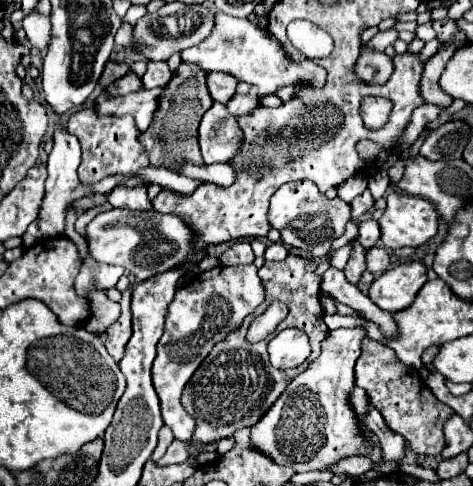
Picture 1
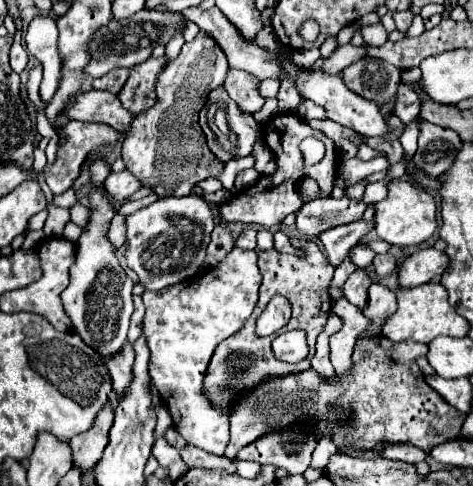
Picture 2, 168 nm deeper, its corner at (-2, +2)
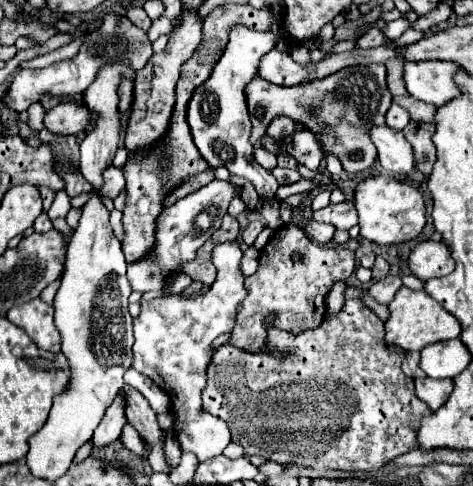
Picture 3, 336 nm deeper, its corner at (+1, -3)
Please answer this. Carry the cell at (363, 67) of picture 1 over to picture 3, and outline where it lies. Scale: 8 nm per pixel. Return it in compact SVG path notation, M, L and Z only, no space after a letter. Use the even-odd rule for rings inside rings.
M356 65L346 67L334 75L328 75L320 81L302 83L294 87L280 87L268 83L266 79L256 77L248 89L248 107L252 119L252 145L260 141L270 121L278 115L288 115L292 121L302 123L312 121L312 127L318 125L320 143L324 155L336 155L342 161L342 169L348 173L360 173L376 161L376 147L368 135L368 123L362 119L384 119L392 95L386 87L386 69L384 65ZM346 79L346 85L344 85ZM260 109L260 111L258 111Z

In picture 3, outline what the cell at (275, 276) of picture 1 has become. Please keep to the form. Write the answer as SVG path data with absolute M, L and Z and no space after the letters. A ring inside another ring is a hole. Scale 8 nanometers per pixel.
M284 225L278 231L274 231L272 239L268 241L268 245L260 251L260 259L258 259L260 267L254 275L246 277L244 287L248 289L248 297L240 303L238 307L238 315L236 315L236 327L232 331L230 343L244 349L244 351L264 351L264 343L266 343L266 317L274 315L274 327L286 329L294 335L298 335L300 331L318 327L320 321L324 319L326 313L326 295L332 287L334 281L340 279L348 279L354 271L354 251L350 251L348 247L320 247L316 241L312 241L308 235L304 235L302 229L298 229L296 225ZM300 253L302 259L300 261L292 261L292 255Z

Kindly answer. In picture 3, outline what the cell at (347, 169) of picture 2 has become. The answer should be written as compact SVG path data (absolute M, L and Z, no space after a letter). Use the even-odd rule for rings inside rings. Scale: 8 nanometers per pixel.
M382 125L382 127L372 127L370 137L378 149L382 169L392 171L396 175L404 175L404 177L416 171L412 145L406 141L402 131Z

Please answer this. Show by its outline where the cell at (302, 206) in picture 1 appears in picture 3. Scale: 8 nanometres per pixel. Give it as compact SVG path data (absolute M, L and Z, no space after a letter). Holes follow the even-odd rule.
M344 201L344 203L338 203L338 205L330 203L328 207L316 211L312 217L320 223L330 223L336 229L346 229L346 231L358 223L358 215L356 215L352 201Z

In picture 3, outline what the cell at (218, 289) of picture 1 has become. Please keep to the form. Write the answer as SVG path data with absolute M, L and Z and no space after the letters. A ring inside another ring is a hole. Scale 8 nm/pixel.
M228 241L216 245L212 251L212 263L218 271L214 285L208 293L182 299L178 295L158 297L150 303L142 301L142 311L134 319L134 363L132 367L154 379L172 399L170 413L176 415L174 433L184 451L194 453L200 461L222 455L230 443L228 425L202 409L202 389L206 385L206 367L212 359L212 341L226 331L232 331L236 309L246 295L244 277L240 273L240 243Z

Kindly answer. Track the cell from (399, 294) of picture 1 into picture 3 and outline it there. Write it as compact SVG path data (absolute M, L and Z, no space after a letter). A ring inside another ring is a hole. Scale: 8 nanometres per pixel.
M420 241L410 253L410 271L426 281L432 277L444 277L454 269L454 259L444 241Z

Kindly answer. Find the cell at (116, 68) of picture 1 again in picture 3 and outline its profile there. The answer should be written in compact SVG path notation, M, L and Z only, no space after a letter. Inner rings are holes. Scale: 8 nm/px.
M122 79L122 85L118 89L118 95L120 97L120 111L129 111L133 102L133 81Z

